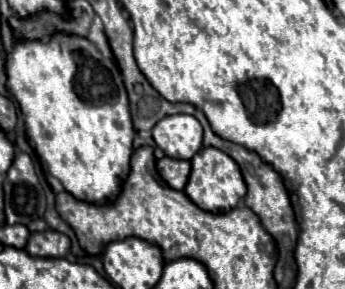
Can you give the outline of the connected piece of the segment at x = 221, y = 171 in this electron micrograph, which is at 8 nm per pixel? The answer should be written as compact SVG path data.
M202 148L198 154L194 154L192 172L188 178L188 184L184 192L190 196L190 200L200 206L206 212L228 212L238 206L238 202L246 196L246 182L242 178L242 172L238 164L224 154L218 148Z

